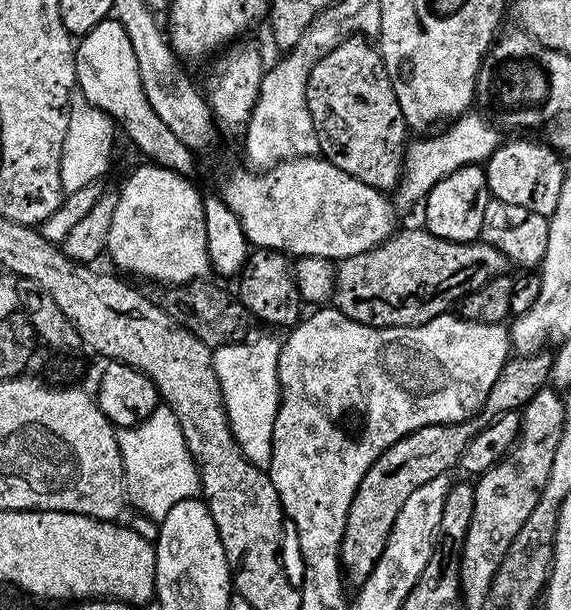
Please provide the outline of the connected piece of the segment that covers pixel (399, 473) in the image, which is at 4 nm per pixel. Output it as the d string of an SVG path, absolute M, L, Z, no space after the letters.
M546 351L511 356L500 375L496 375L496 383L492 383L492 391L488 391L488 399L484 399L480 415L447 425L420 427L404 435L404 439L392 443L392 447L385 449L376 463L368 467L364 479L360 479L360 487L356 487L356 495L352 495L352 507L348 507L340 549L342 572L351 586L361 587L368 575L372 575L380 555L384 555L384 543L388 543L392 523L396 523L396 515L400 515L400 507L404 507L412 491L431 479L447 476L451 472L449 469L461 462L464 447L468 447L468 443L472 443L472 439L476 439L476 435L480 435L488 423L505 413L525 409L539 391L547 388L551 364L551 354L546 354Z

